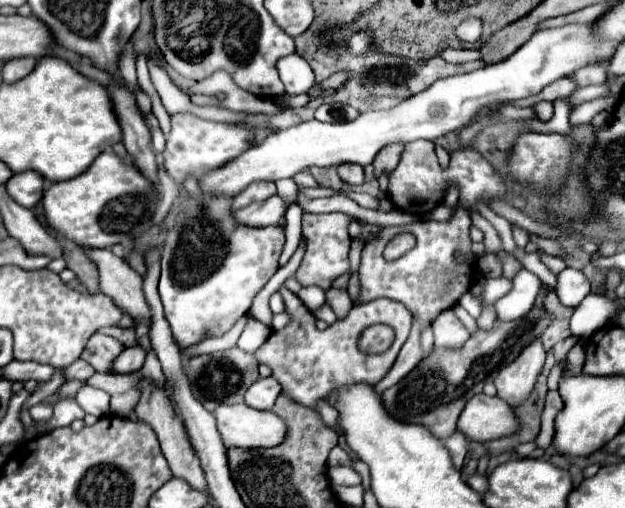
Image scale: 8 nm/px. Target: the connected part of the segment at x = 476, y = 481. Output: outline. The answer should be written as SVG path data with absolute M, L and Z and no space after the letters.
M474 472L474 474L470 474L470 476L464 476L464 480L466 480L466 484L472 488L472 490L476 490L476 492L486 492L486 488L488 488L488 480L486 480L486 476L484 474L478 474L478 472Z

